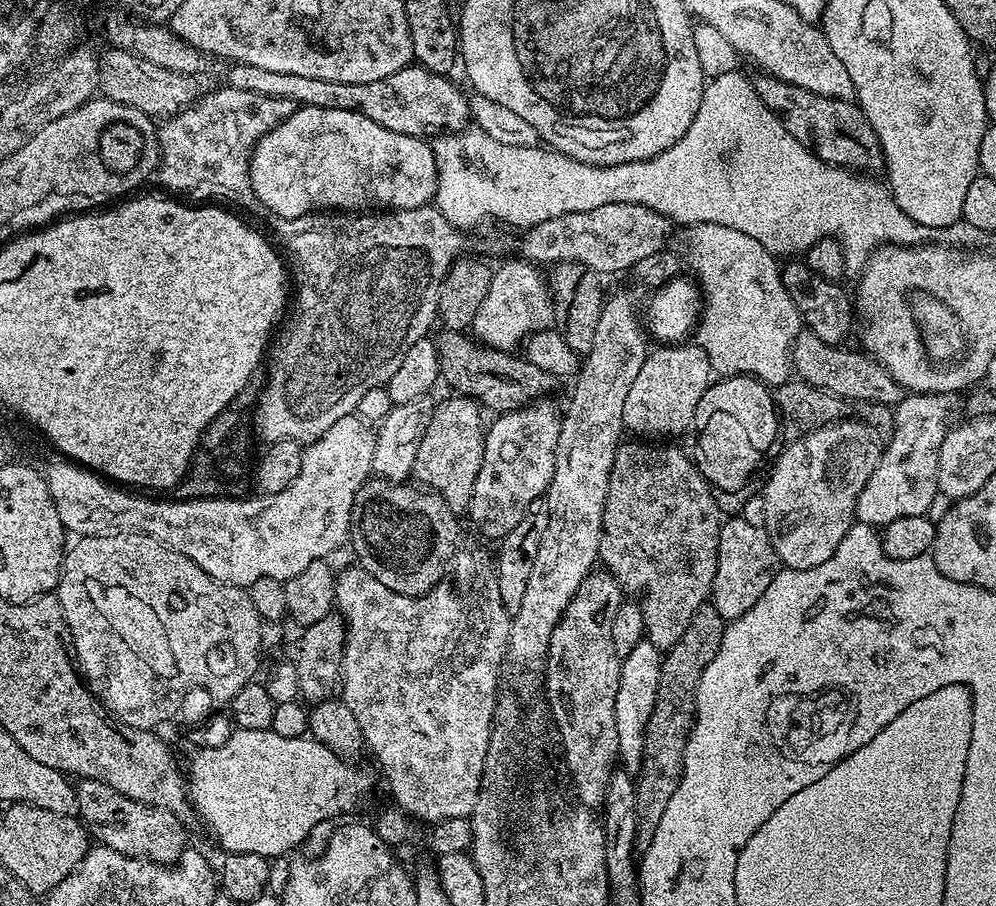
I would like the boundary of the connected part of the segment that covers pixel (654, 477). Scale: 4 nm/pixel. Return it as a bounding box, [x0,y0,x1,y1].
[600,442,720,650]

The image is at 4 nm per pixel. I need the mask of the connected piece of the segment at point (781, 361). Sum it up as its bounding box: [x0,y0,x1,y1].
[686,222,802,386]

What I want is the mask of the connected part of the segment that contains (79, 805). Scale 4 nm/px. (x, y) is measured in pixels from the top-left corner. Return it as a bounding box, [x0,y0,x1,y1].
[75,780,189,864]

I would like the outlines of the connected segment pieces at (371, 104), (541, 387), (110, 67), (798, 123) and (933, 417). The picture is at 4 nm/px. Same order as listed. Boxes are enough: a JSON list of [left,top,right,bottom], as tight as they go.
[[227,63,472,138],[434,328,558,414],[98,46,202,118],[754,74,884,174],[856,392,956,526]]

